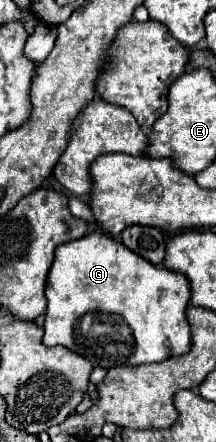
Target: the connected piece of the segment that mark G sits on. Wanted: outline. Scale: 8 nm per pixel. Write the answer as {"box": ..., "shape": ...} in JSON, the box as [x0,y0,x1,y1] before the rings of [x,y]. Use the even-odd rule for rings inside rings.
{"box":[44,232,192,370],"shape":[[[90,232],[56,248],[46,298],[44,344],[66,346],[88,358],[94,366],[106,370],[114,366],[140,366],[190,350],[192,330],[186,320],[190,302],[188,278],[150,264],[106,234]]]}

